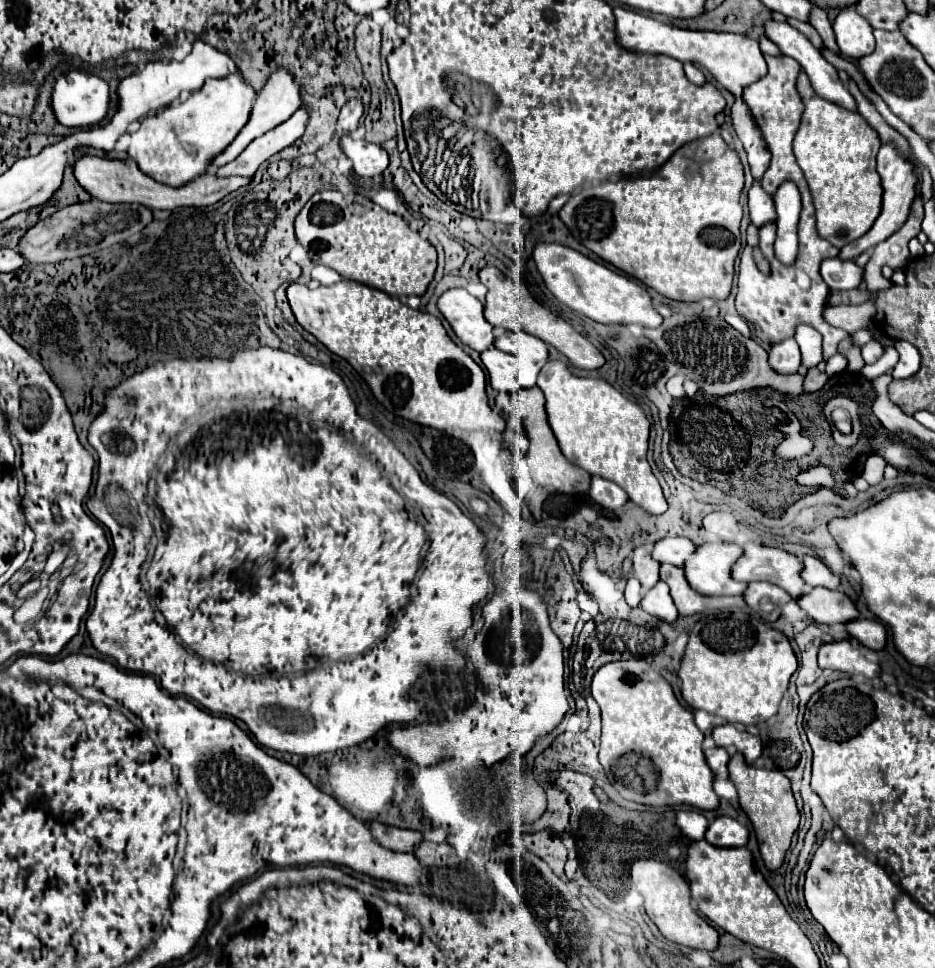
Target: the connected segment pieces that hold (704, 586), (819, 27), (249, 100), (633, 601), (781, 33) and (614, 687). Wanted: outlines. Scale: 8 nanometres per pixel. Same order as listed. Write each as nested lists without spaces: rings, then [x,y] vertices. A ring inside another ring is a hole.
[[[703,544],[685,564],[687,582],[705,596],[743,594],[747,584],[731,578],[731,568],[739,556],[743,556],[743,548],[737,544]]]
[[[813,6],[813,12],[811,12],[811,26],[819,32],[819,36],[821,36],[821,40],[823,40],[823,44],[833,52],[833,54],[837,54],[839,58],[843,58],[843,60],[847,60],[847,62],[851,62],[857,70],[859,70],[859,66],[857,66],[857,60],[849,60],[847,56],[841,56],[841,52],[839,52],[839,46],[837,46],[837,42],[835,42],[835,34],[833,34],[833,28],[831,28],[831,22],[827,20],[827,10],[823,10],[823,8],[817,8],[817,6]]]
[[[235,74],[235,76],[227,76],[223,80],[207,80],[203,84],[201,90],[193,92],[193,96],[189,96],[185,102],[177,102],[171,104],[169,108],[165,108],[163,112],[159,112],[155,118],[143,118],[141,128],[137,132],[131,134],[131,144],[129,144],[129,160],[135,160],[135,164],[139,164],[141,172],[145,172],[147,176],[151,176],[153,180],[167,184],[167,186],[181,186],[191,182],[195,176],[203,174],[209,166],[209,160],[213,156],[217,156],[219,152],[223,152],[239,134],[239,130],[247,124],[253,102],[255,102],[257,92],[251,90],[249,82]]]
[[[632,572],[627,580],[627,586],[625,586],[625,600],[627,600],[627,604],[631,606],[631,608],[635,608],[635,606],[639,606],[639,602],[641,602],[641,597],[643,598],[641,592],[641,584],[639,584],[639,580],[633,576]]]
[[[771,20],[771,22],[765,24],[765,32],[767,32],[769,40],[775,42],[775,44],[779,46],[779,50],[781,50],[785,56],[795,58],[795,60],[801,64],[801,68],[803,68],[805,74],[809,76],[811,86],[813,86],[813,90],[815,90],[817,96],[821,96],[823,100],[829,100],[829,102],[833,102],[833,104],[841,104],[841,106],[847,108],[847,110],[857,112],[857,108],[855,108],[855,98],[851,96],[851,92],[847,90],[847,86],[839,80],[835,66],[829,64],[829,62],[821,56],[821,52],[819,52],[801,32],[797,32],[793,26],[789,26],[789,24],[785,24],[785,22],[775,22],[775,20]]]
[[[627,660],[627,662],[611,662],[599,668],[591,682],[591,694],[597,700],[601,708],[601,720],[603,720],[603,734],[601,734],[601,750],[599,760],[605,772],[611,772],[611,764],[627,754],[627,752],[639,752],[647,758],[651,758],[659,770],[659,782],[655,792],[645,792],[635,798],[641,804],[647,806],[675,806],[675,804],[689,804],[699,810],[715,810],[719,806],[719,798],[713,792],[713,772],[709,770],[705,756],[703,756],[703,734],[695,726],[693,714],[679,704],[679,700],[673,694],[673,688],[669,682],[657,674],[647,662],[643,660]]]

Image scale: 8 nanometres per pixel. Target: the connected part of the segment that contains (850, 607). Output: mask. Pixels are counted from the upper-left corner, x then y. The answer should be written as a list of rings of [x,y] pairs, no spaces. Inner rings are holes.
[[[811,588],[797,602],[819,624],[847,624],[861,618],[857,604],[839,590]]]

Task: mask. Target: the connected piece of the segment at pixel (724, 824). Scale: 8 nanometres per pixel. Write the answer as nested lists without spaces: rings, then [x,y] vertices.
[[[719,816],[707,828],[705,840],[713,846],[747,846],[749,830],[729,816]]]

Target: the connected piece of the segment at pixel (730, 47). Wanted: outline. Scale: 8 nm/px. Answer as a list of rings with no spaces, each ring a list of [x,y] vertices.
[[[615,8],[615,34],[617,34],[617,42],[621,48],[631,50],[631,52],[641,52],[641,54],[661,54],[661,56],[669,56],[675,58],[679,62],[693,62],[703,66],[705,70],[711,72],[711,76],[723,86],[727,88],[735,98],[743,96],[743,88],[747,88],[747,84],[753,84],[755,80],[763,78],[767,74],[767,64],[765,64],[765,56],[759,50],[759,42],[743,36],[743,34],[727,34],[727,32],[693,32],[693,30],[681,30],[675,28],[671,24],[653,20],[649,16],[643,16],[639,12],[633,10],[625,10],[625,8]]]

